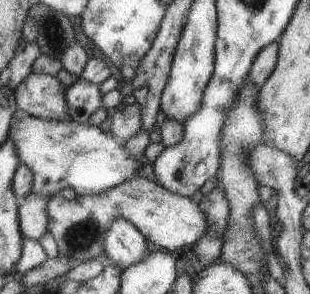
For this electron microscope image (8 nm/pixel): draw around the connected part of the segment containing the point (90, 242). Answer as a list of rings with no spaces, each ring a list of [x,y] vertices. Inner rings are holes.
[[[141,174],[99,194],[57,194],[49,201],[48,215],[49,231],[58,242],[60,254],[75,265],[90,261],[93,257],[103,256],[106,233],[119,216],[135,224],[155,248],[166,252],[179,248],[190,250],[202,234],[208,231],[208,220],[200,203],[172,193],[156,180],[149,180]]]

